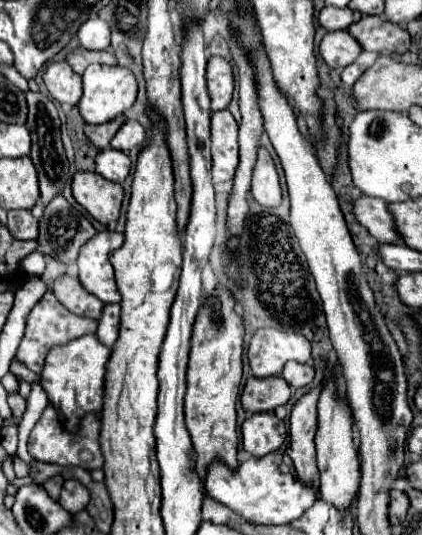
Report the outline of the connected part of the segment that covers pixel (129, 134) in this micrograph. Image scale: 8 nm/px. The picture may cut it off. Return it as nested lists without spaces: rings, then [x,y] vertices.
[[[126,120],[118,130],[118,134],[112,138],[112,148],[128,154],[130,150],[144,146],[144,140],[146,140],[144,128],[136,120]]]

